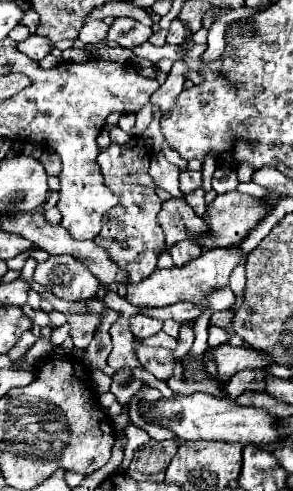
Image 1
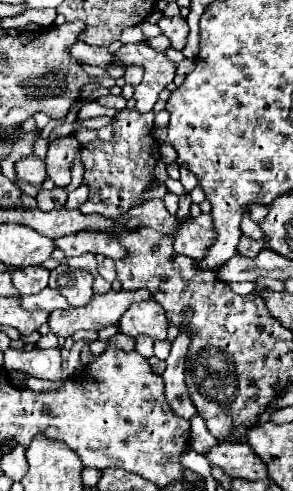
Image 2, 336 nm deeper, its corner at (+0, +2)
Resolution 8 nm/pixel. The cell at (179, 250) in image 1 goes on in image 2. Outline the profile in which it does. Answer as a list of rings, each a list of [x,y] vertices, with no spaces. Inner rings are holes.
[[[201,214],[178,227],[174,235],[174,249],[180,255],[200,261],[200,257],[204,257],[204,249],[208,249],[208,245],[212,245],[215,239],[211,214]]]

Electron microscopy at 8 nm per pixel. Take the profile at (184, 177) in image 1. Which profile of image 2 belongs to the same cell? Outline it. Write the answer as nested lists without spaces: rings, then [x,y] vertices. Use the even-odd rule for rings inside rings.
[[[180,165],[180,183],[184,185],[184,189],[186,189],[186,193],[190,193],[196,185],[198,185],[198,179],[196,179],[196,175],[186,167],[186,165]]]

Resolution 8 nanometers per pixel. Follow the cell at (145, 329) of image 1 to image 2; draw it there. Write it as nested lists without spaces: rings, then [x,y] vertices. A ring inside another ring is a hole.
[[[140,301],[128,307],[124,317],[120,317],[118,327],[120,327],[120,333],[128,337],[146,333],[152,339],[164,341],[168,331],[168,321],[166,321],[164,309],[156,301]]]

